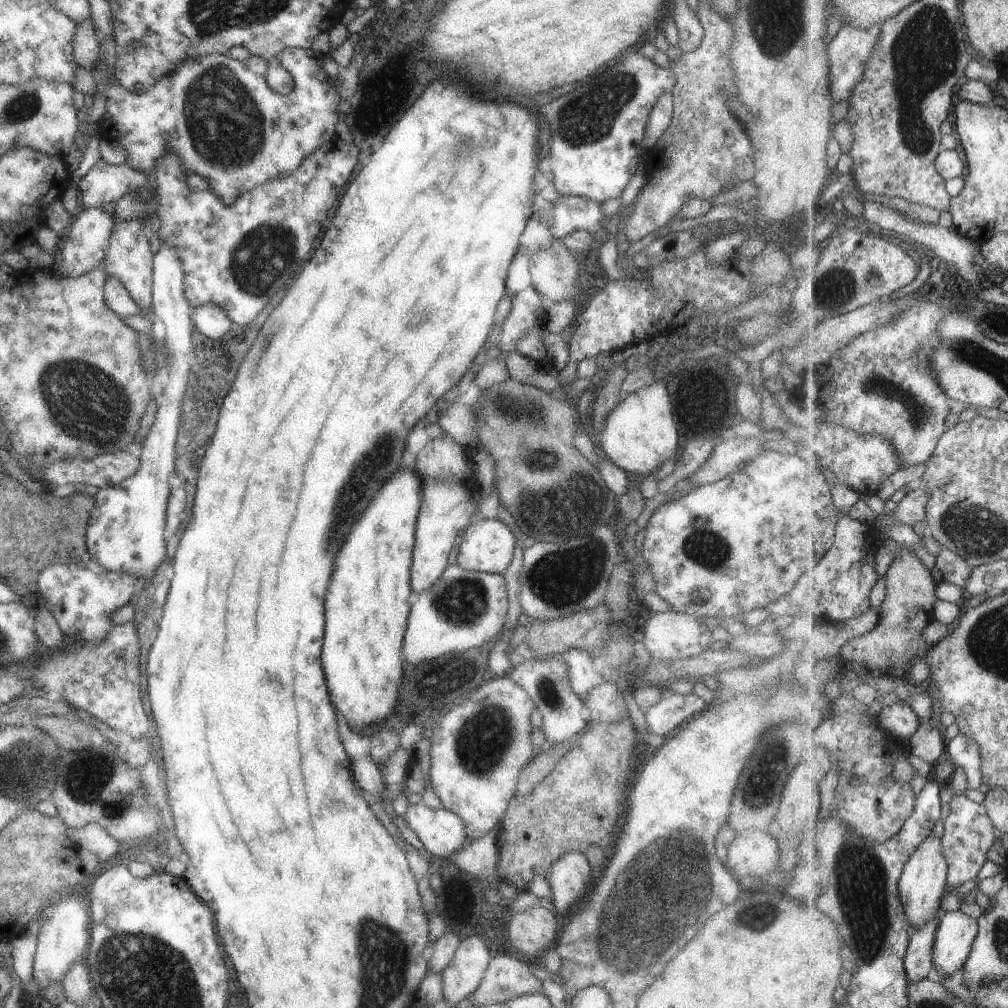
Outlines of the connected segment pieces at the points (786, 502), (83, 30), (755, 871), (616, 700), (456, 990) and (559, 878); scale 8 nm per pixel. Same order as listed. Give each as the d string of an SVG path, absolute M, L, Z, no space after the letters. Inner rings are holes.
M764 451L759 456L751 458L745 462L739 470L727 474L724 478L707 485L699 486L695 490L690 490L677 500L661 504L657 510L651 512L647 525L645 526L645 536L641 542L641 548L637 556L646 563L646 566L653 578L653 592L665 601L671 611L694 615L695 617L716 617L716 618L735 618L738 619L744 613L752 609L764 608L767 604L774 602L783 596L787 590L799 579L799 576L811 568L819 566L827 552L837 542L836 530L842 512L837 507L832 490L834 483L828 473L821 469L815 462L807 463L796 455L778 454L774 451Z
M91 16L75 23L75 34L71 38L71 56L73 62L83 69L89 69L97 58L98 41Z
M751 828L734 836L727 846L724 864L736 880L745 876L766 878L775 871L777 860L776 841L766 831Z
M602 681L593 686L583 703L591 716L592 723L595 722L617 722L628 716L628 710L621 696L621 691L611 682Z
M477 936L459 942L451 961L441 972L441 1000L455 1005L474 992L492 957L484 945Z
M569 850L559 856L547 870L545 880L551 889L554 912L560 918L587 894L593 884L593 871L581 852Z

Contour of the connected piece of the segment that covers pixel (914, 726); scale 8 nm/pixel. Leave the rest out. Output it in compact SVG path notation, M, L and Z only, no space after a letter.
M905 700L884 707L877 718L879 726L887 732L911 734L919 730L917 714Z

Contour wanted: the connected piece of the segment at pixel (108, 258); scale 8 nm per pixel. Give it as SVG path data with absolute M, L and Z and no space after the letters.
M131 218L131 220L121 219L113 224L113 230L107 238L107 248L105 248L102 259L105 278L119 280L119 284L125 288L131 300L145 314L149 314L150 309L152 256L149 249L149 233L139 220L135 220L135 218Z

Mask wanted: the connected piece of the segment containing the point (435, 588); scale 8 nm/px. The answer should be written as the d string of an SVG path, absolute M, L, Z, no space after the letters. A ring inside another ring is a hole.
M453 562L448 565L433 586L412 596L401 644L403 660L419 664L452 651L481 650L505 622L508 610L505 579L505 574L464 570Z

